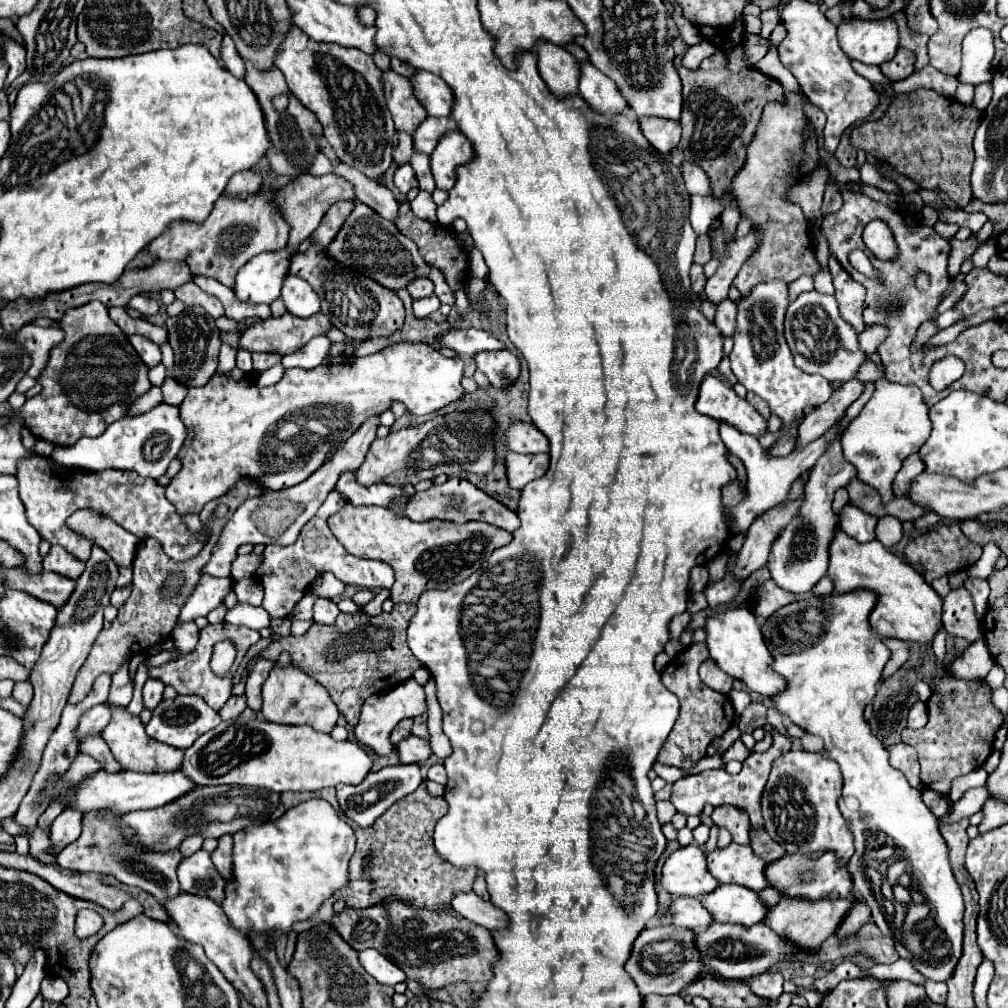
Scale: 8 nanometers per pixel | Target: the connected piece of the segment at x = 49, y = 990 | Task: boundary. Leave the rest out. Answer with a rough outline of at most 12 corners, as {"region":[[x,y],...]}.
{"region":[[46,977],[40,986],[45,1000],[60,1002],[68,986],[60,977]]}

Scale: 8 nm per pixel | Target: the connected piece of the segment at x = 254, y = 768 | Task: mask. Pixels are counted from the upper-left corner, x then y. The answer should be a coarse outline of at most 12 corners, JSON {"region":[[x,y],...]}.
{"region":[[222,721],[184,751],[196,785],[274,793],[360,783],[352,741]]}

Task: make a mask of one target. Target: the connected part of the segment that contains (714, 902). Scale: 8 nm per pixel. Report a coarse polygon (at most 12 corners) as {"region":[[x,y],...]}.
{"region":[[720,885],[702,893],[718,923],[750,927],[766,917],[756,891]]}

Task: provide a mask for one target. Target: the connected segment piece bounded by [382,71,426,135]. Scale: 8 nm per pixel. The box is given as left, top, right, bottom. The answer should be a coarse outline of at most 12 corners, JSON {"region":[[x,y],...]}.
{"region":[[382,71],[382,87],[396,129],[412,135],[426,111],[410,81]]}

